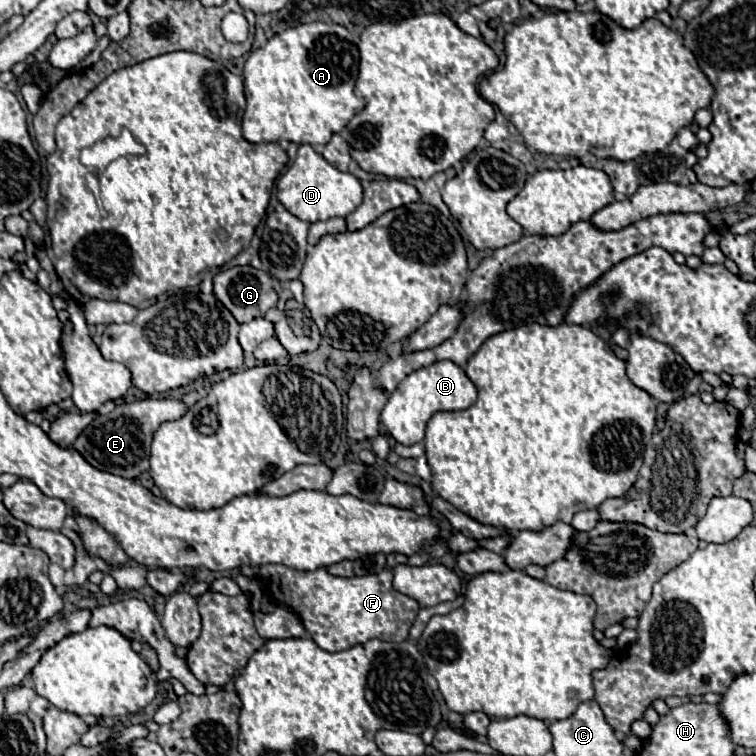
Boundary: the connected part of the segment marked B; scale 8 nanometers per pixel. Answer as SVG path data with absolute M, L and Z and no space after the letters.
M441 360L427 368L409 374L397 390L389 396L385 408L381 410L381 422L385 430L403 446L419 444L425 438L425 426L435 412L441 410L465 410L477 400L477 390L467 374L453 362Z

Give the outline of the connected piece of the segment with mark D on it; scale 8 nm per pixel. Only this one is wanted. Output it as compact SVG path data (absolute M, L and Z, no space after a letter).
M303 144L297 150L295 162L277 180L277 198L293 216L305 222L319 222L335 216L345 218L351 214L361 204L363 188L359 178L349 172L339 172L329 162L325 162L325 158L317 154L309 144Z

